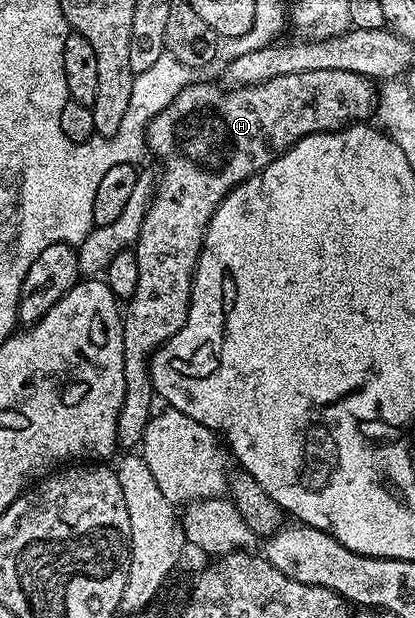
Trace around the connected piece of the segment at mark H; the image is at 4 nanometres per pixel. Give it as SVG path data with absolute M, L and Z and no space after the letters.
M305 71L301 74L281 75L280 78L246 88L231 87L226 91L218 84L215 86L215 83L203 84L207 85L186 85L177 99L173 99L173 103L147 125L147 148L159 156L163 174L158 174L155 195L133 246L137 259L137 291L133 291L133 299L126 302L123 313L125 399L117 419L117 439L123 447L138 446L142 442L145 427L153 416L150 399L143 397L143 388L146 390L149 385L151 354L170 337L177 335L181 327L185 327L191 306L191 282L195 279L199 252L203 249L203 236L207 224L223 202L224 195L236 189L254 173L260 173L266 165L273 163L273 159L277 159L287 149L292 149L301 139L314 133L334 133L346 125L370 122L377 113L376 82L353 71Z

